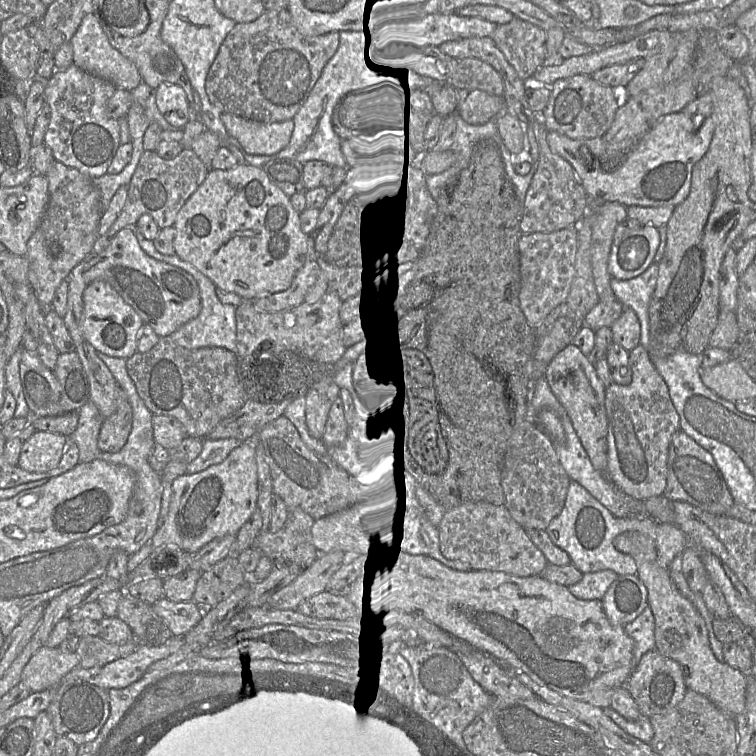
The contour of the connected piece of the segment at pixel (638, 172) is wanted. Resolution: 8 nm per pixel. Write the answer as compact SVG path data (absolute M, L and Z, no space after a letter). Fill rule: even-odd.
M683 111L667 114L647 131L612 171L604 171L600 165L600 158L606 151L603 137L572 139L555 131L547 131L546 140L550 150L572 166L590 204L611 202L625 207L676 207L690 193L693 167L708 151L714 129L711 116L696 128L691 116Z

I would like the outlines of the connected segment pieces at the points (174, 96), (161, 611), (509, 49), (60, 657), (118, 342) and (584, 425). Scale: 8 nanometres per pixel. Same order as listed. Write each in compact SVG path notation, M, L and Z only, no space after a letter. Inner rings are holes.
M163 82L155 89L155 98L159 111L172 126L182 129L191 119L191 108L181 86Z
M164 596L151 606L174 637L181 637L191 630L200 621L203 613L202 607L193 600L173 602Z
M514 17L506 24L497 25L491 38L506 61L515 69L522 80L532 77L546 62L546 31L529 22Z
M44 645L24 667L21 680L32 692L41 692L56 687L67 673L79 665L76 652L66 653L58 647Z
M93 281L83 293L81 328L86 339L97 351L128 359L137 351L140 329L144 322L134 308L104 281Z
M570 343L547 364L544 372L552 393L567 413L593 467L605 472L607 465L607 417L605 411L605 386L599 380L594 365L574 344Z

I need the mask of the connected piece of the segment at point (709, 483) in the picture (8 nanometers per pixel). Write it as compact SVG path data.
M682 430L671 438L668 450L667 484L663 495L689 503L713 515L724 515L735 502L712 455Z

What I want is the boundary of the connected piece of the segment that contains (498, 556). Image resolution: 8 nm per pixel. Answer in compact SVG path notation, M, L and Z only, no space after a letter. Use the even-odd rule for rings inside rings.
M487 502L466 503L445 512L444 517L438 527L440 549L442 555L452 561L460 561L465 563L470 569L468 571L491 572L493 574L501 574L507 578L524 579L535 576L540 576L548 565L548 562L543 553L530 541L524 528L522 528L509 514L506 507L496 506Z

